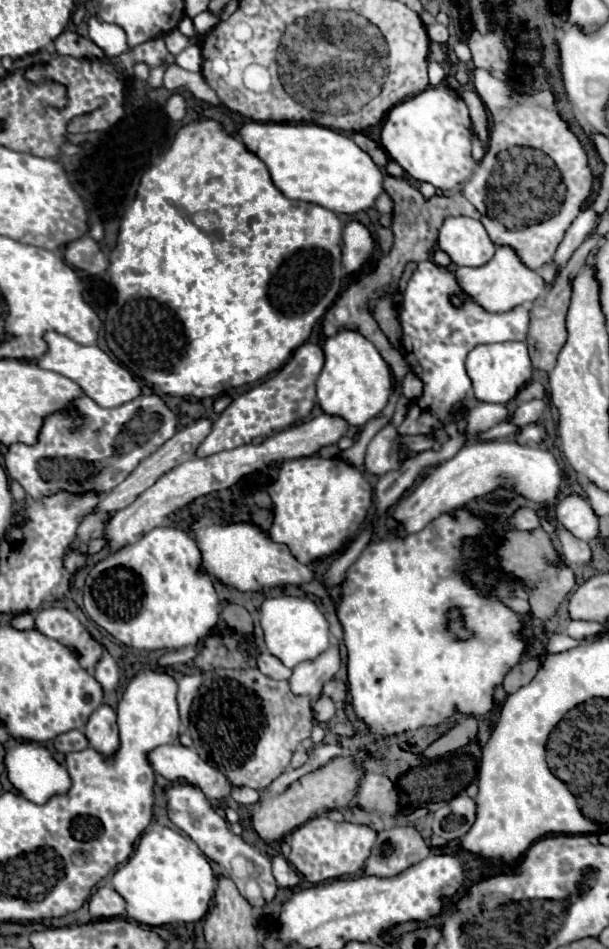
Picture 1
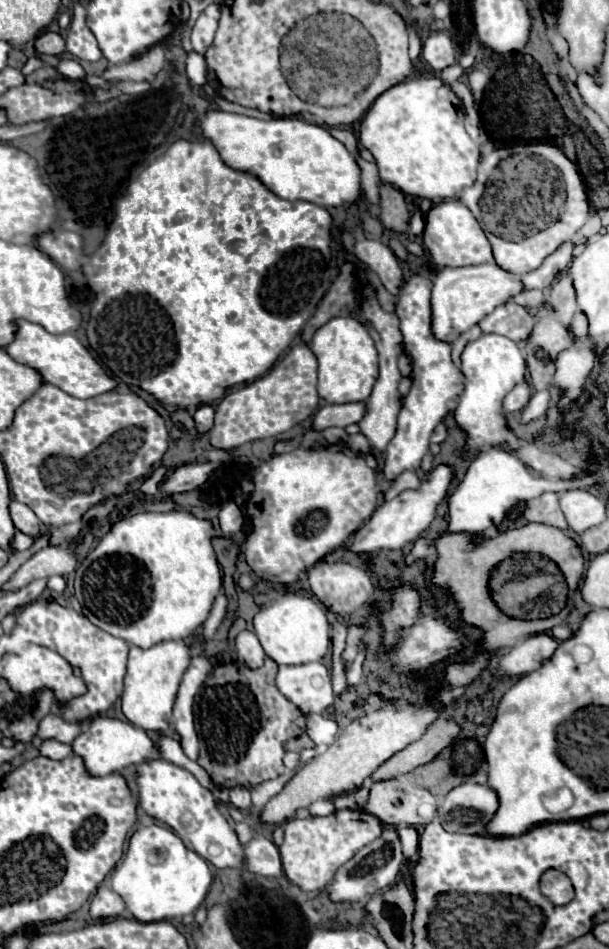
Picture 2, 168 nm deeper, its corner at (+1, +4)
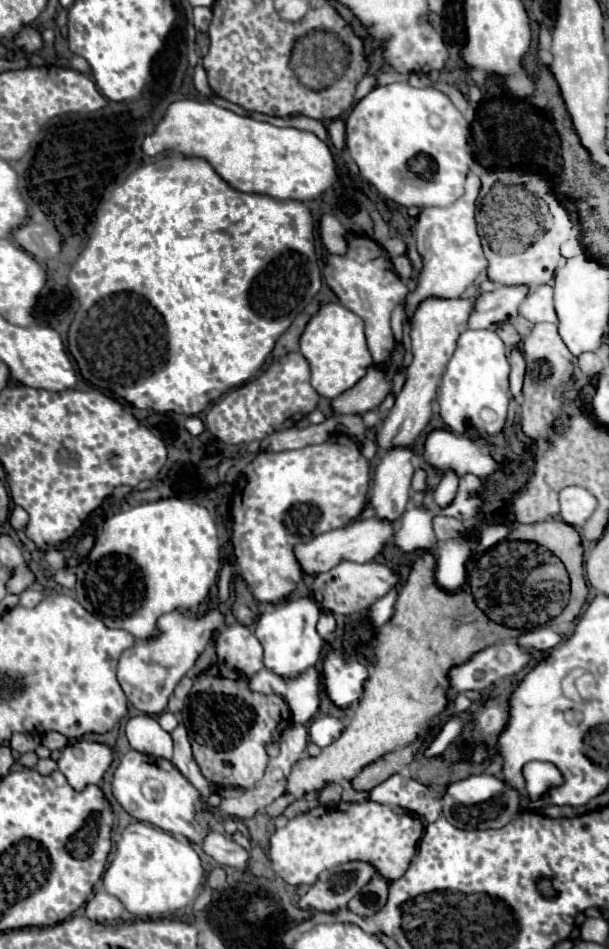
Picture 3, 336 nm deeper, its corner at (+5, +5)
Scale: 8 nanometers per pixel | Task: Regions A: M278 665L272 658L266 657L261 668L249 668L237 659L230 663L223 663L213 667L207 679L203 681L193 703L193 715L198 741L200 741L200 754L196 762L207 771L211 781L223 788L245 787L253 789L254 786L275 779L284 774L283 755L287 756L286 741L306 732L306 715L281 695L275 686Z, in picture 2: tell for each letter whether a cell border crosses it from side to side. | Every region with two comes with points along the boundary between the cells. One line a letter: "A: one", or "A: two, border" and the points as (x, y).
A: one

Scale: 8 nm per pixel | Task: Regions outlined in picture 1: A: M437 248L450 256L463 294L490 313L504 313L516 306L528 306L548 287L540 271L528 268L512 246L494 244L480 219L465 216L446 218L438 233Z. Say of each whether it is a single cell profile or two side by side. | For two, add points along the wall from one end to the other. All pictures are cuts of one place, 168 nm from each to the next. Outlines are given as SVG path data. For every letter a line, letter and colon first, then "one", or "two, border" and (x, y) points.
A: two, border (497, 245), (491, 257), (481, 265), (457, 266), (454, 268)

